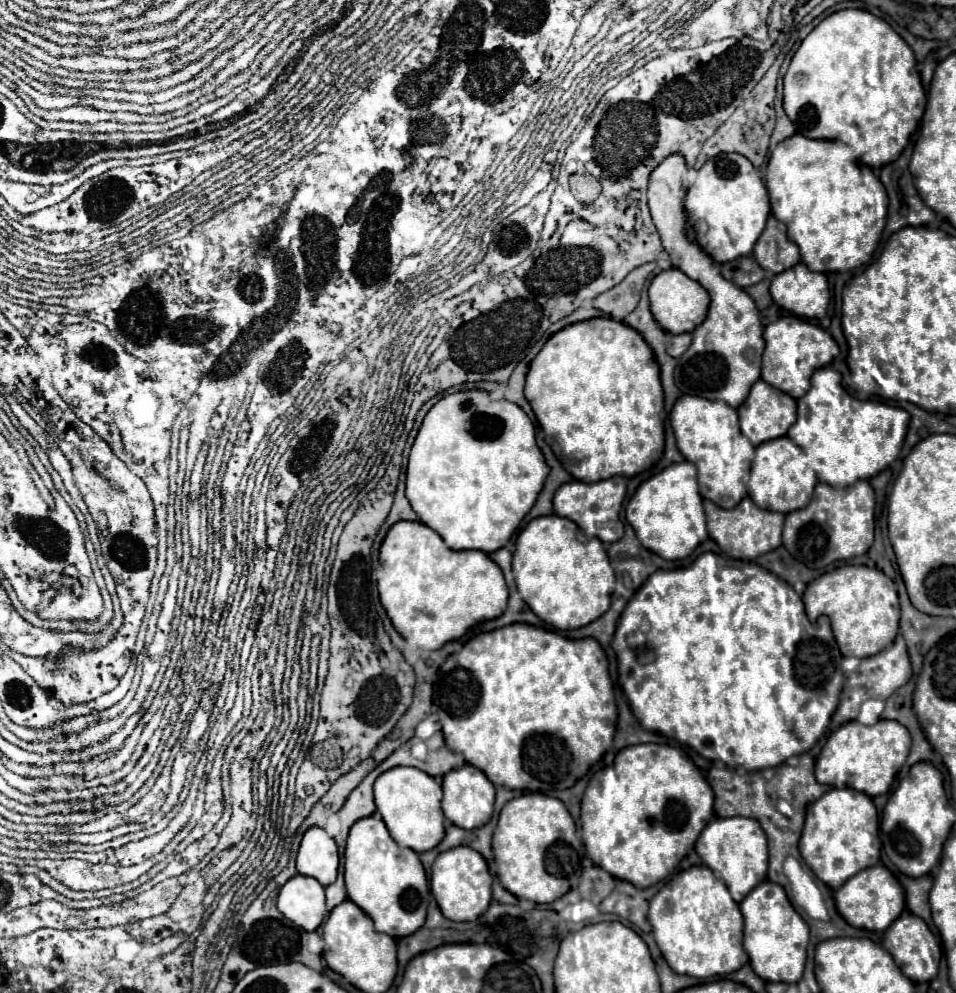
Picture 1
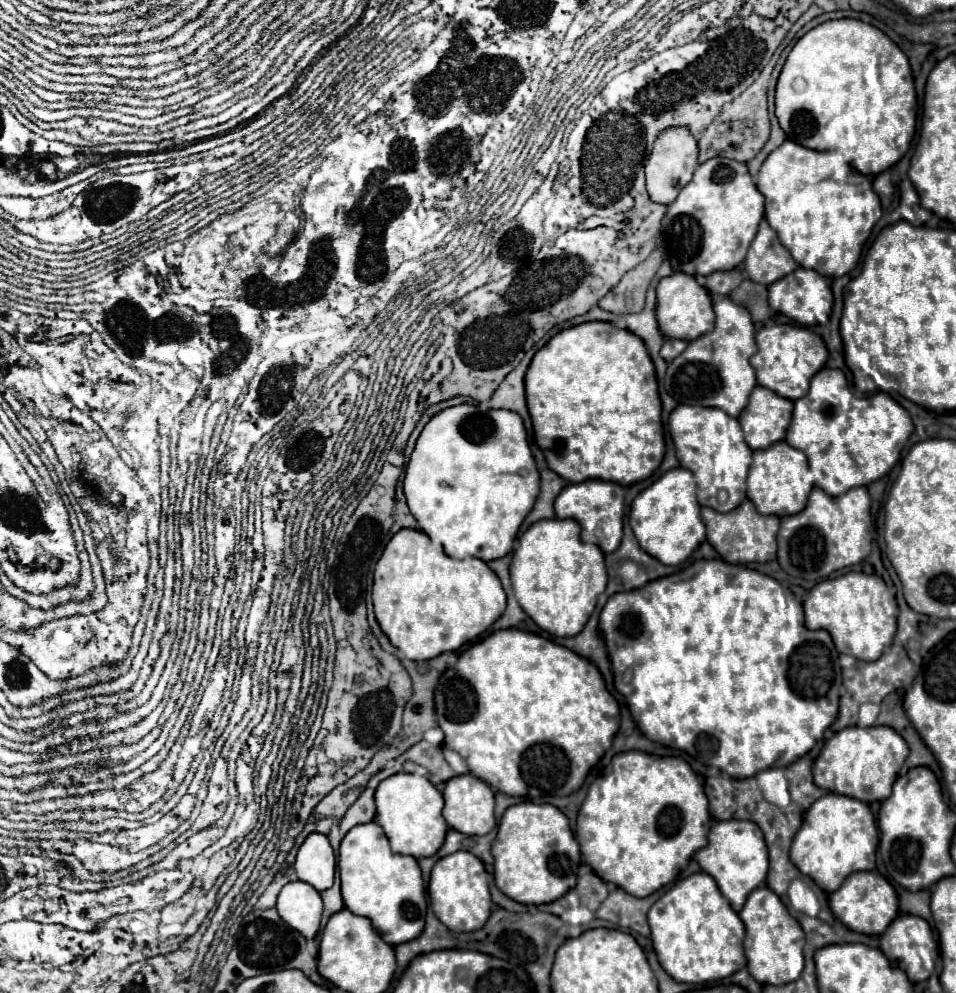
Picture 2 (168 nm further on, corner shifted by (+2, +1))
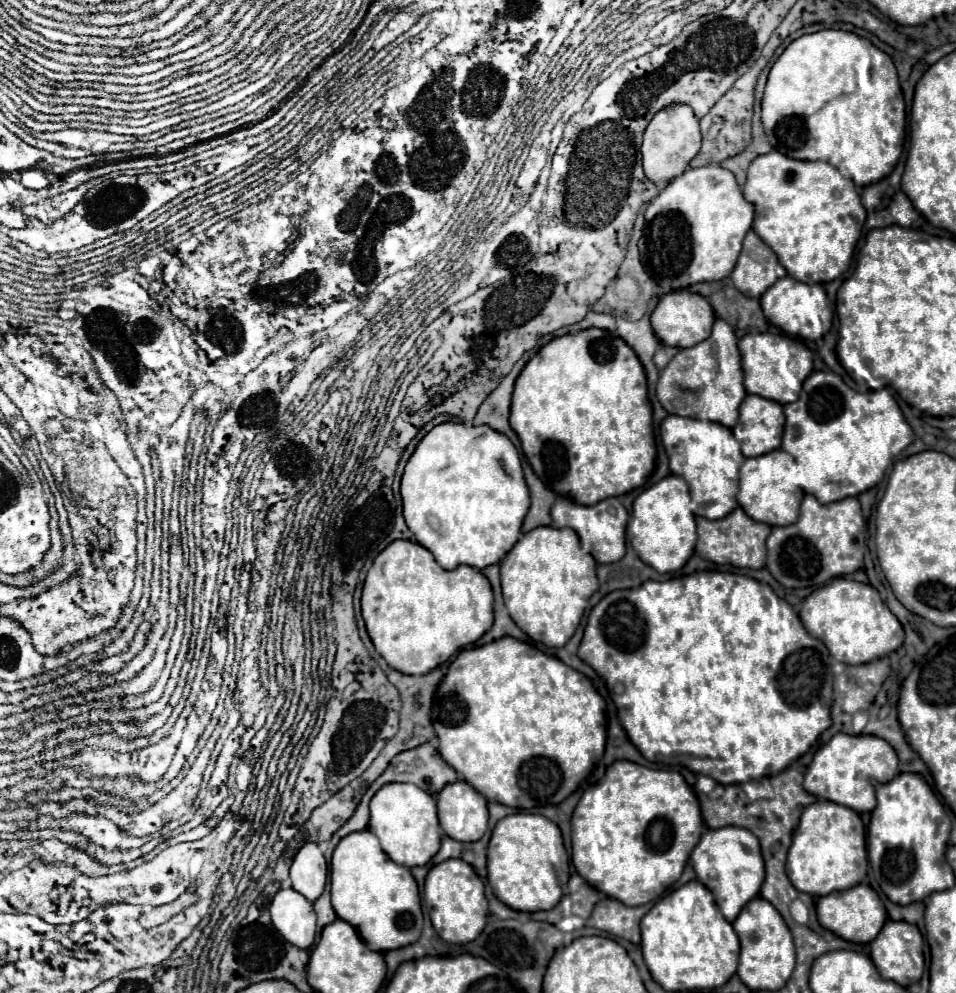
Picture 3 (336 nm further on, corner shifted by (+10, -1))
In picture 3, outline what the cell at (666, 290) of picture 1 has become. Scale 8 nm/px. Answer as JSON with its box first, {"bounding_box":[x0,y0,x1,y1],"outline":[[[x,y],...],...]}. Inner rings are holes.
{"bounding_box":[652,291,716,347],"outline":[[[674,291],[664,295],[652,313],[652,329],[656,337],[670,347],[694,347],[710,335],[714,321],[716,313],[712,305],[702,295],[694,295],[688,291]]]}

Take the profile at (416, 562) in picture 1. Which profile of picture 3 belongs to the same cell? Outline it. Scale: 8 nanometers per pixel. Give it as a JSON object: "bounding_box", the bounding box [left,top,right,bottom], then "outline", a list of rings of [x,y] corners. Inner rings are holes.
{"bounding_box":[362,541,494,675],"outline":[[[392,541],[368,571],[362,589],[362,617],[378,655],[404,675],[424,675],[446,663],[470,643],[476,643],[494,623],[492,588],[482,571],[460,565],[454,571],[442,569],[432,553],[414,541]]]}

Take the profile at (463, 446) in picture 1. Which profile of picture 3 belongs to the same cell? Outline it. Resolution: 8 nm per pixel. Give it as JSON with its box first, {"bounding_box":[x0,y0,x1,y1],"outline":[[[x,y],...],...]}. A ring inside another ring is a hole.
{"bounding_box":[400,423,530,569],"outline":[[[442,423],[438,427],[434,427],[416,447],[414,455],[410,457],[410,461],[406,463],[404,469],[404,477],[402,477],[402,485],[400,485],[400,493],[402,493],[402,503],[404,503],[404,519],[408,529],[414,533],[416,543],[420,543],[422,547],[426,547],[438,561],[438,565],[442,569],[456,569],[458,565],[470,565],[474,569],[484,569],[488,565],[496,565],[504,559],[504,555],[516,545],[518,537],[520,537],[520,527],[524,521],[524,515],[528,513],[530,507],[530,495],[528,495],[528,487],[524,483],[524,473],[522,473],[522,465],[520,465],[520,457],[516,447],[512,445],[510,439],[504,439],[504,435],[500,435],[498,431],[492,431],[492,427],[474,427],[474,425],[462,425],[462,423]]]}

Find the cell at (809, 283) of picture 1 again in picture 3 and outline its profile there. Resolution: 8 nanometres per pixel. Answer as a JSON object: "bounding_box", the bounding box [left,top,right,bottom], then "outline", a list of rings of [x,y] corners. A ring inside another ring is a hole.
{"bounding_box":[760,275,832,341],"outline":[[[786,275],[784,279],[778,279],[760,297],[760,305],[762,305],[762,311],[764,311],[766,319],[772,325],[780,327],[790,337],[816,341],[816,339],[824,337],[832,327],[832,309],[830,309],[826,291],[824,291],[824,287],[820,283],[806,285],[806,283],[800,283],[800,281],[796,281],[796,279]]]}

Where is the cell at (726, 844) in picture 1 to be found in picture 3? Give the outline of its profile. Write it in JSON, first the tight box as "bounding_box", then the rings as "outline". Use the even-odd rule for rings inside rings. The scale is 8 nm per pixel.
{"bounding_box":[690,827,766,923],"outline":[[[740,827],[708,829],[702,835],[700,843],[694,847],[690,861],[698,875],[698,881],[702,881],[712,891],[722,915],[730,923],[738,917],[738,913],[748,901],[758,897],[766,877],[758,839],[748,829],[740,829]]]}

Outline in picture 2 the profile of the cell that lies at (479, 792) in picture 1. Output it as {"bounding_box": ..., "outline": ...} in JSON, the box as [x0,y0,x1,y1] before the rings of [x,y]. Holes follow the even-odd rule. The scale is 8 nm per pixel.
{"bounding_box":[444,773,496,835],"outline":[[[472,773],[466,775],[458,775],[452,777],[450,781],[444,783],[444,819],[448,821],[448,825],[464,835],[486,835],[488,831],[492,831],[492,827],[496,825],[494,819],[494,791],[488,783],[484,783],[482,779],[478,779]]]}

